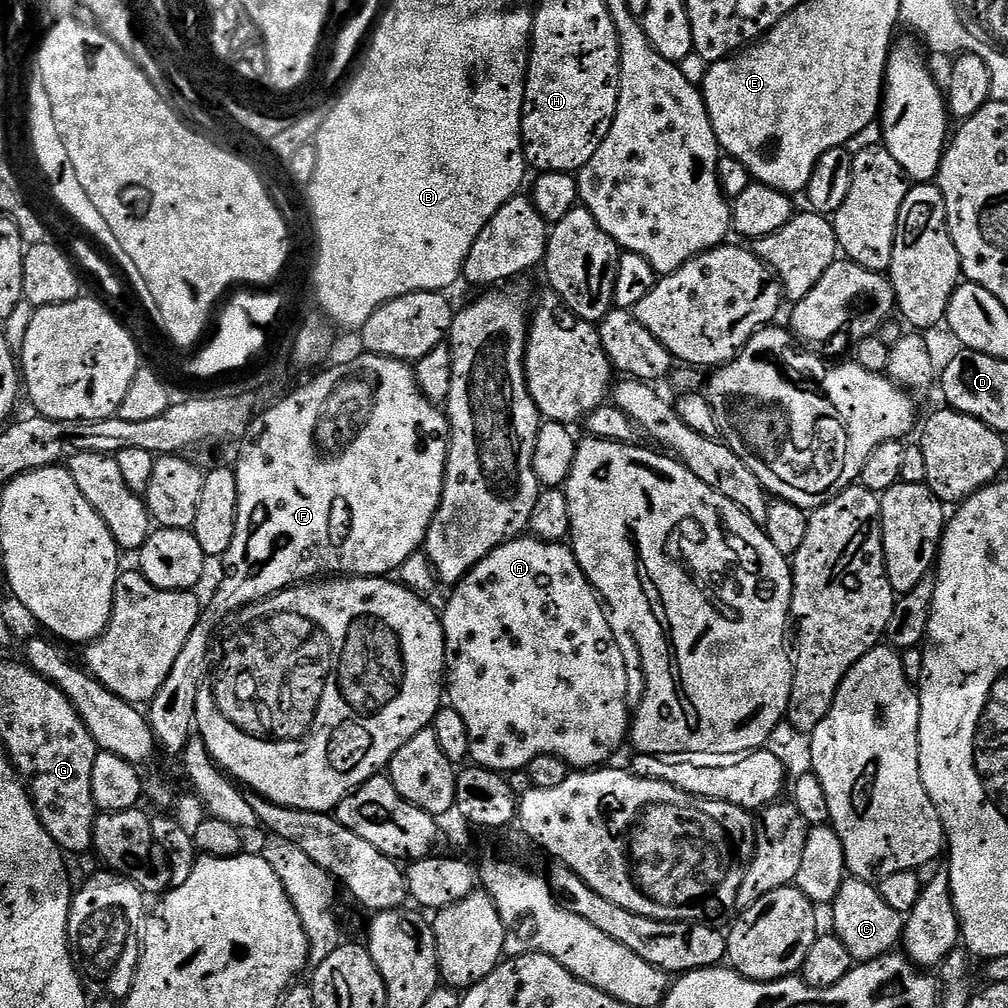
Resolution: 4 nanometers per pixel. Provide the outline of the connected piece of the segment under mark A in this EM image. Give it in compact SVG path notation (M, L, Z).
M524 534L514 540L499 544L493 552L486 554L464 579L451 589L452 597L442 608L444 622L444 659L446 661L446 700L451 708L462 714L466 730L470 734L468 751L473 765L489 768L491 772L507 774L527 769L528 764L539 756L557 756L568 763L572 770L595 770L607 765L608 760L619 750L630 736L630 704L628 708L628 664L624 652L612 633L613 621L605 605L592 589L582 566L578 566L576 555L567 543L548 543Z

